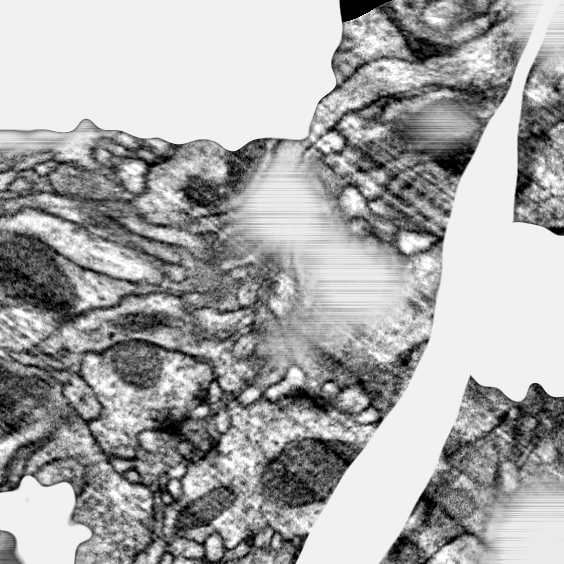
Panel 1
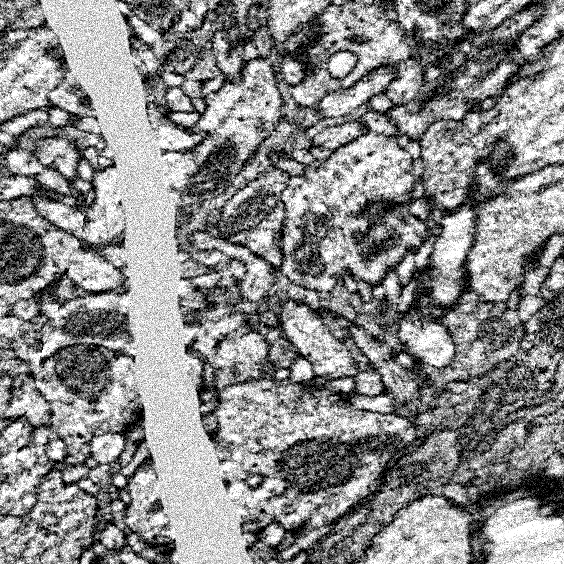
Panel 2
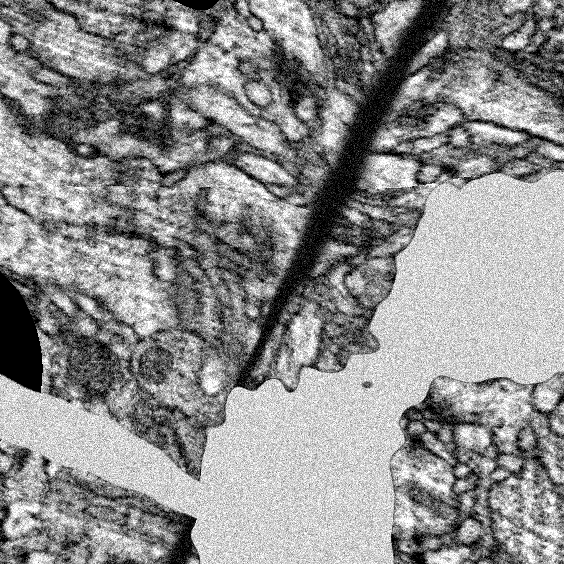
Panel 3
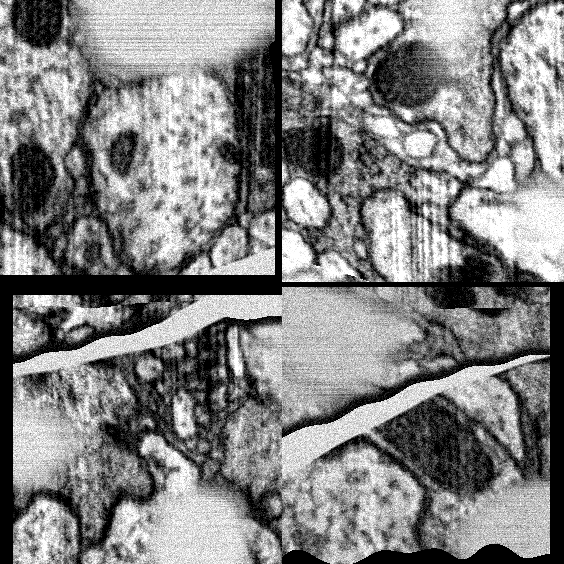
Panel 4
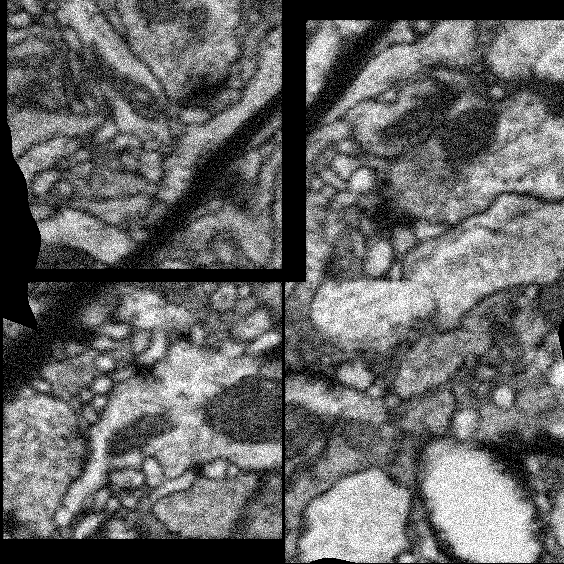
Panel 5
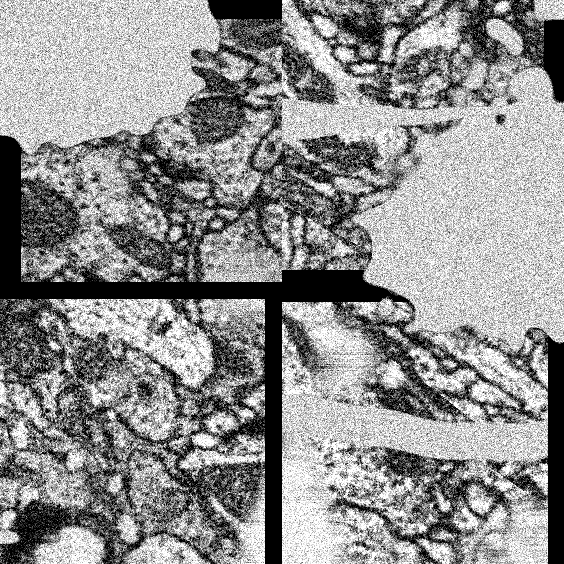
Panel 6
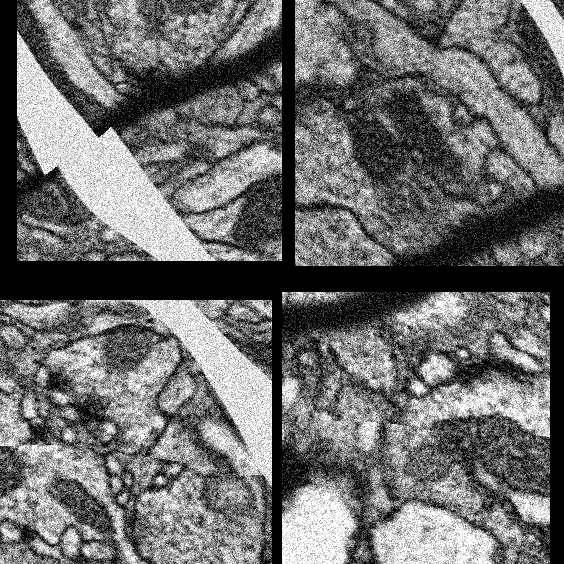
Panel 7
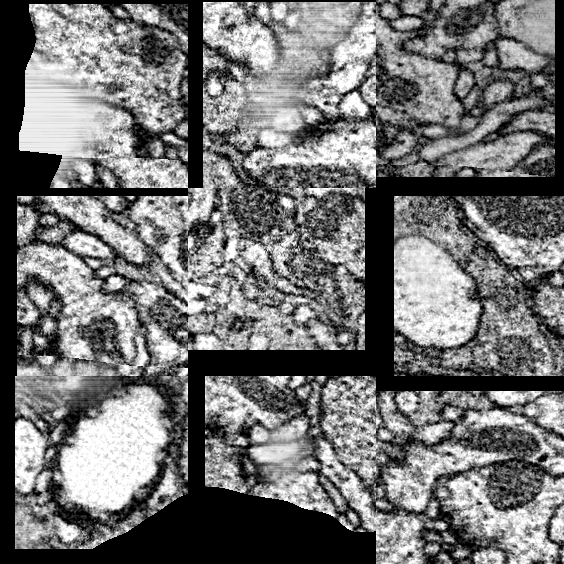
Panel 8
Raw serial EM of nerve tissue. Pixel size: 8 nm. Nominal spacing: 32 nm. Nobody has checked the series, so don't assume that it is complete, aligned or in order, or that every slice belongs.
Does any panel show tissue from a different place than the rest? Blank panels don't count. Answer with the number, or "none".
4

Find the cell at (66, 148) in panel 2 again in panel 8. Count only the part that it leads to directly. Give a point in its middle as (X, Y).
(499, 92)

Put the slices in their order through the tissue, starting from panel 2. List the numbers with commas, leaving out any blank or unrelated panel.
2, 3, 8, 6, 1, 7, 5

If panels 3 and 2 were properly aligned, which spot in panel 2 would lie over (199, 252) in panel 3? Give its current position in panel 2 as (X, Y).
(418, 226)

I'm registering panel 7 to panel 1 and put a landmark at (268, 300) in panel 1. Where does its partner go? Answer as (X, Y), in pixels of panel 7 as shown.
(543, 244)

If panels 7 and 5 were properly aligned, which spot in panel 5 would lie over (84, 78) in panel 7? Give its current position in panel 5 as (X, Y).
(270, 86)

